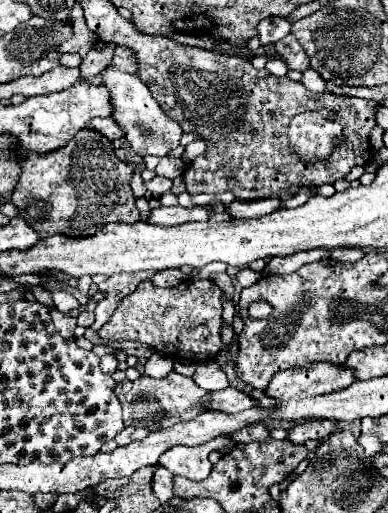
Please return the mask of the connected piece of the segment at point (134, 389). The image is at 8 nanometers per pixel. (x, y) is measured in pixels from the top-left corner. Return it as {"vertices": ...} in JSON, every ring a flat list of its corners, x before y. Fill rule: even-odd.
{"vertices":[[169,372,161,380,155,380,151,376,141,376,133,382,123,380,117,384,115,392,123,408,125,426,147,428,149,432,175,426,177,422,189,422,197,418,201,412,205,412,209,406,209,392,199,388,193,378,181,376,177,372]]}

